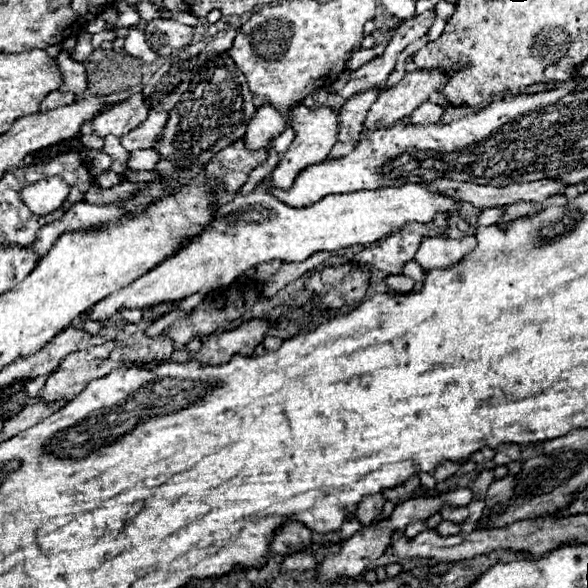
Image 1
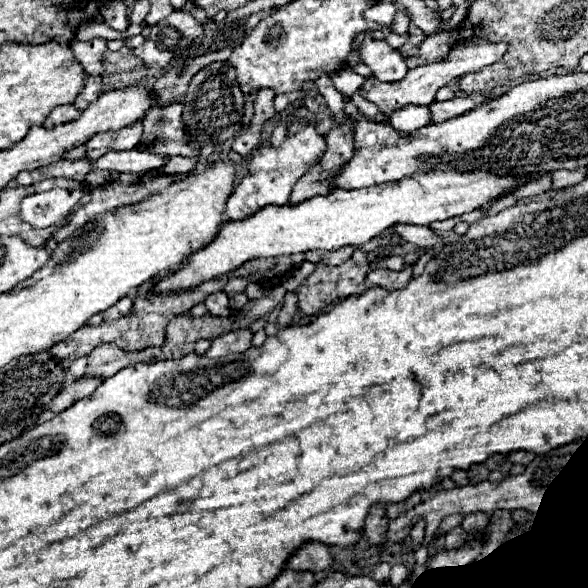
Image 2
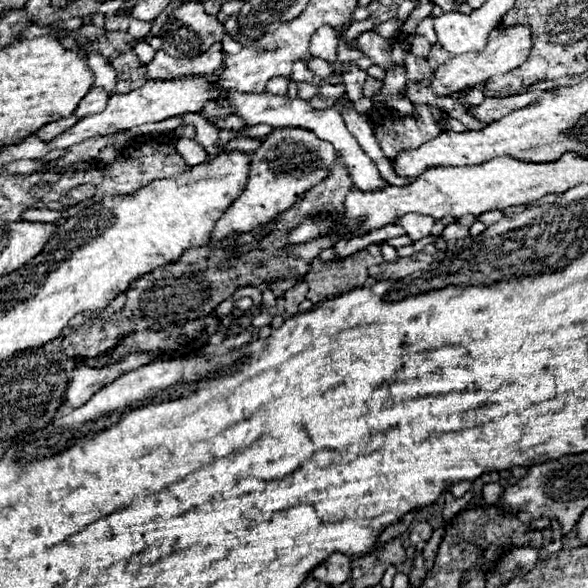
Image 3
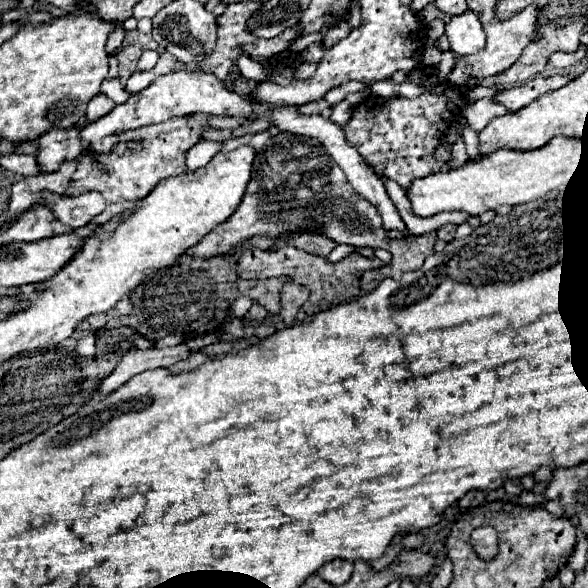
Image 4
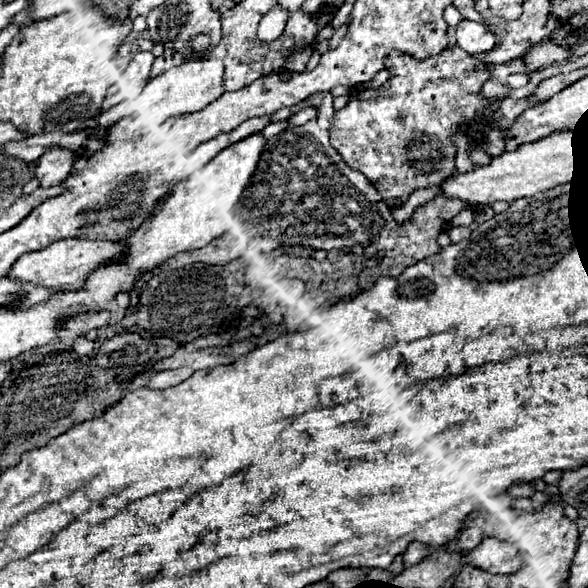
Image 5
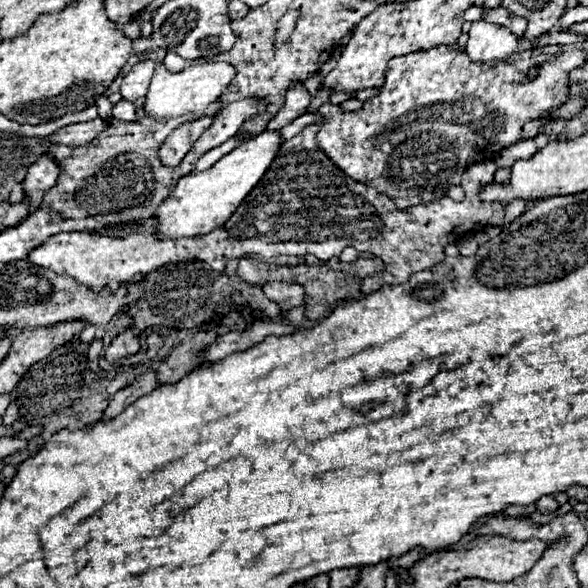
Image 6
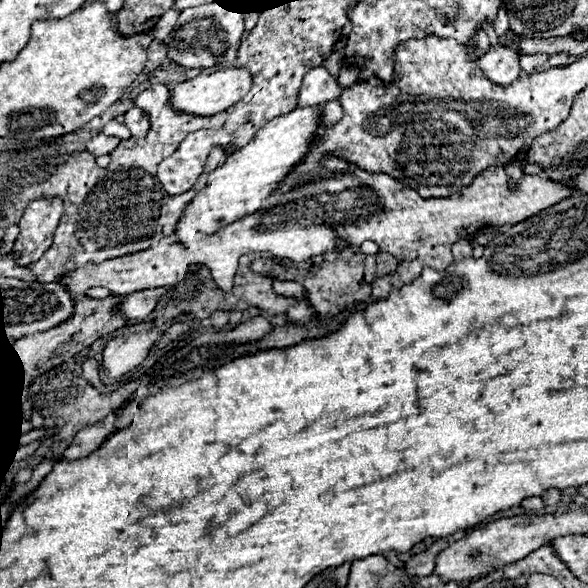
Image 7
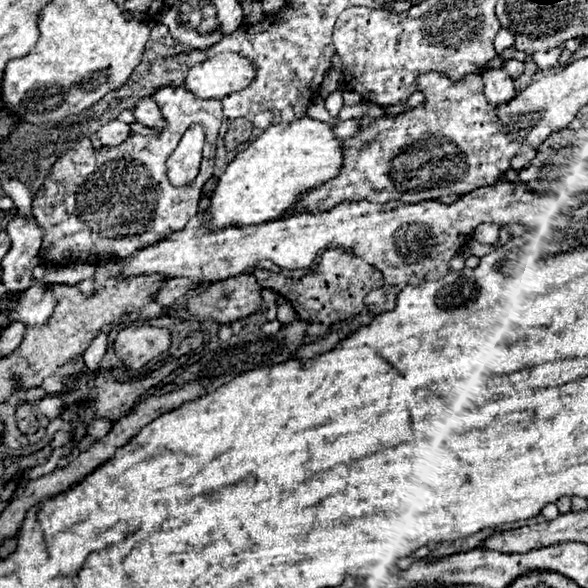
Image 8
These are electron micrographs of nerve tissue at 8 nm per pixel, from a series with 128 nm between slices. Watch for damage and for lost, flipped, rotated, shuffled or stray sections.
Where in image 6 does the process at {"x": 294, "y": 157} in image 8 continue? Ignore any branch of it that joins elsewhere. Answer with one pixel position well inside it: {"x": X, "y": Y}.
{"x": 201, "y": 203}

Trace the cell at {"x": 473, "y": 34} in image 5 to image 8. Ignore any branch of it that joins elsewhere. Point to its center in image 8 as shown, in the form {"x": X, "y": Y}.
{"x": 499, "y": 86}

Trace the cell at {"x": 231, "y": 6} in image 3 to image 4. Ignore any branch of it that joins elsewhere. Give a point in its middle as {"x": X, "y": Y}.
{"x": 233, "y": 40}

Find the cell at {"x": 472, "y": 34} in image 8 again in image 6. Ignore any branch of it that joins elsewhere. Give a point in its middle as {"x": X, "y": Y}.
{"x": 436, "y": 19}

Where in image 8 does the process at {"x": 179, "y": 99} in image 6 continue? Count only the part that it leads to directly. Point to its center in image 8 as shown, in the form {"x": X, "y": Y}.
{"x": 215, "y": 79}

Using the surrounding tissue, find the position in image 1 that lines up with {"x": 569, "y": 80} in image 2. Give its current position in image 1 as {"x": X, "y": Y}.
{"x": 565, "y": 87}

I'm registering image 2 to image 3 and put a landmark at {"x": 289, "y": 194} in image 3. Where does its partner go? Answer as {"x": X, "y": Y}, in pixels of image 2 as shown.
{"x": 285, "y": 194}

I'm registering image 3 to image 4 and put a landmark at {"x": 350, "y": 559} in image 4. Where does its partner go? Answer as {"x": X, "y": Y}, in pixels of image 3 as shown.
{"x": 355, "y": 560}

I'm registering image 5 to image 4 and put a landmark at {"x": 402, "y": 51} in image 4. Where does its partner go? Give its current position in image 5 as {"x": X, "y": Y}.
{"x": 399, "y": 47}

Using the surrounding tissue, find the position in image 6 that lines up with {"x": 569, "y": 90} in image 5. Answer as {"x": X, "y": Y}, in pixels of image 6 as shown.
{"x": 573, "y": 83}

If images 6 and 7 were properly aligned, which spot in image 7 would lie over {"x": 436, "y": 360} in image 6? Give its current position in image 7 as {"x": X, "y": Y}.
{"x": 436, "y": 358}

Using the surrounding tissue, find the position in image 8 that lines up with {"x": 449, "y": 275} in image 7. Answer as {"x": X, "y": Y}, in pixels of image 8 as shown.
{"x": 440, "y": 283}

